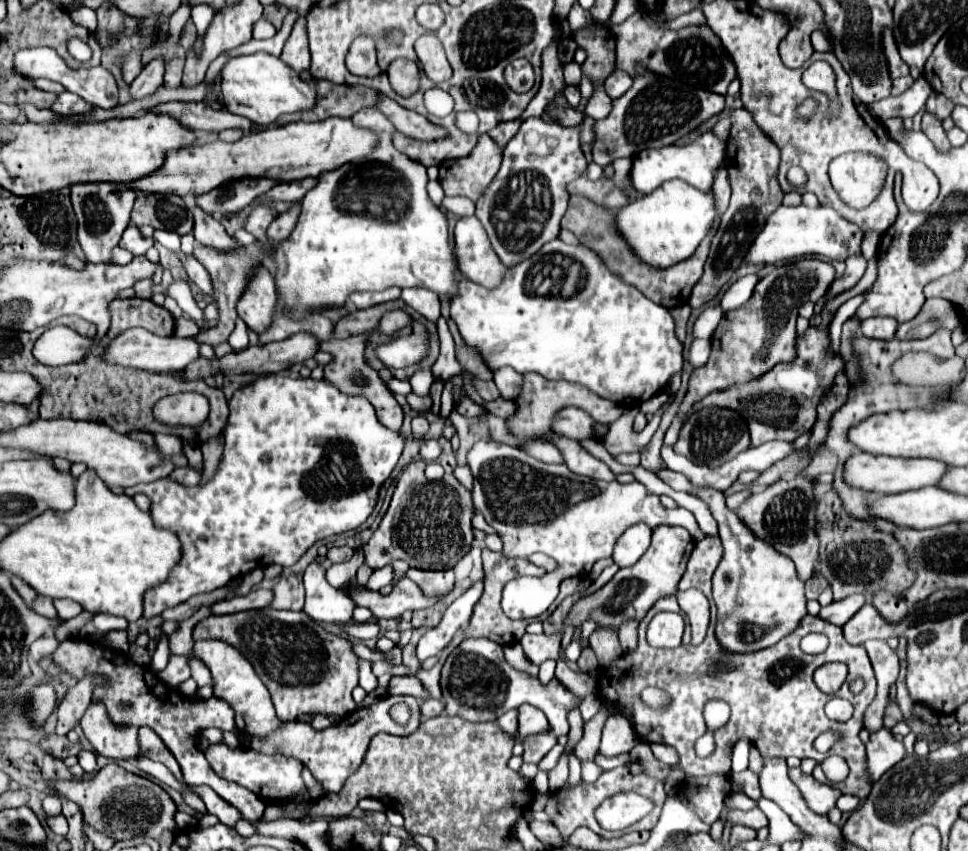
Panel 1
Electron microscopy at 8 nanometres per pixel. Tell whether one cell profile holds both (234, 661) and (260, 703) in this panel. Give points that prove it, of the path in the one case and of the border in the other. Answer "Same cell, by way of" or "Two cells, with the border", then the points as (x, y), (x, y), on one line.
Same cell, by way of (257, 697)

